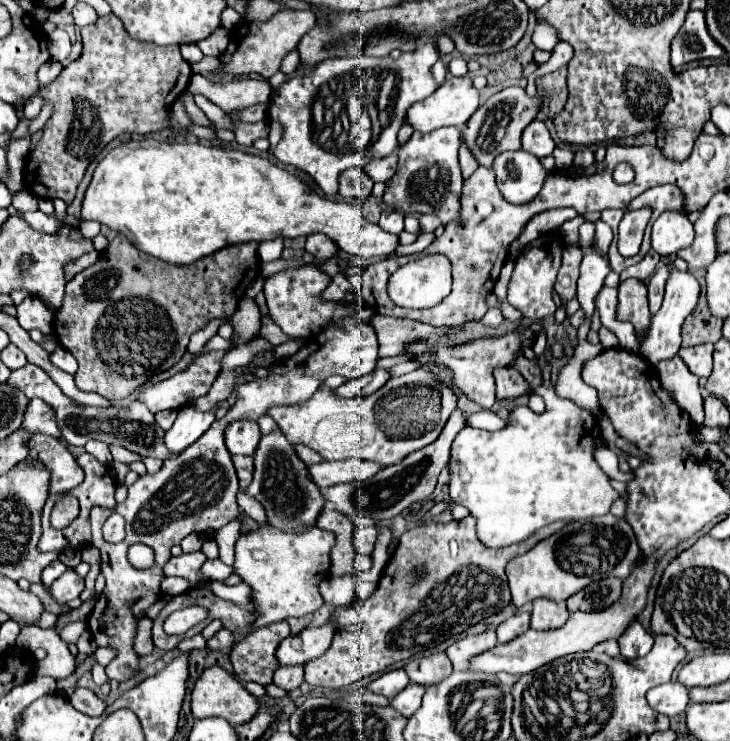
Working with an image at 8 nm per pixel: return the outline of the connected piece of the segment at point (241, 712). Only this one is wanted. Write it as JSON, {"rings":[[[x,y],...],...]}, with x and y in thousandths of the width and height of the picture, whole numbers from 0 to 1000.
{"rings":[[[301,897],[285,900],[277,906],[277,911],[271,914],[266,930],[263,930],[263,965],[268,970],[279,970],[279,968],[304,968],[310,970],[315,978],[329,978],[334,973],[342,973],[351,960],[353,960],[353,943],[348,943],[334,924],[315,911],[312,906],[307,906]]]}

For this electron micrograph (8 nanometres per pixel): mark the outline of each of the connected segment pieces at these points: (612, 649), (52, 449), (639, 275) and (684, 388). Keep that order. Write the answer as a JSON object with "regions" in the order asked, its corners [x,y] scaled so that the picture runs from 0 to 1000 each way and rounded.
{"regions":[[[[833,862],[833,865],[825,865],[819,868],[811,879],[816,881],[833,881],[836,887],[847,887],[849,884],[849,876],[847,876],[847,865],[844,862]]],[[[49,584],[36,595],[36,603],[38,603],[38,617],[36,617],[38,622],[58,625],[60,630],[66,630],[68,668],[90,665],[112,652],[115,638],[82,592]]],[[[890,339],[877,355],[860,360],[855,368],[849,368],[849,379],[858,379],[858,377],[874,377],[874,379],[888,379],[888,374],[896,368],[901,352],[904,352],[904,344],[899,344],[899,339]]],[[[932,482],[904,487],[899,501],[907,522],[921,530],[929,549],[934,552],[937,565],[942,565],[951,576],[959,576],[964,568],[964,549],[962,533],[956,530],[956,509],[942,501]]]]}

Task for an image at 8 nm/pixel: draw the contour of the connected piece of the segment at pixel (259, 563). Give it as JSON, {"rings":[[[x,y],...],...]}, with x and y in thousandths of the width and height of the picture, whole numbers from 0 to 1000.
{"rings":[[[362,706],[351,717],[329,722],[321,773],[348,798],[348,846],[362,846],[395,833],[414,833],[441,819],[444,811],[436,800],[436,789],[452,776],[452,746],[458,733],[460,725],[449,717],[438,717],[433,709],[414,711],[411,719],[392,719]]]}

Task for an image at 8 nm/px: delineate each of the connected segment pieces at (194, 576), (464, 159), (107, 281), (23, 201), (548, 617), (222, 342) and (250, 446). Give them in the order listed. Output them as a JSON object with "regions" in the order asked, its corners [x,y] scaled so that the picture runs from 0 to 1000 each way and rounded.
{"regions":[[[[277,744],[268,746],[249,746],[247,752],[236,752],[233,760],[225,765],[225,776],[244,776],[244,779],[255,779],[260,784],[260,789],[271,789],[279,787],[285,781],[279,781],[274,776],[274,762],[282,757],[282,749]]],[[[633,193],[633,198],[630,198],[630,225],[633,225],[633,236],[636,236],[636,242],[641,242],[652,228],[655,228],[655,220],[652,220],[652,215],[647,212],[647,206],[641,204],[641,198]]],[[[162,317],[134,355],[90,385],[74,449],[107,487],[104,520],[151,541],[164,541],[211,506],[241,493],[255,476],[263,449],[290,430],[321,425],[337,387],[353,374],[353,328],[307,333],[263,358],[233,358],[186,336]]],[[[22,260],[16,266],[16,277],[27,285],[27,287],[38,287],[38,285],[52,285],[52,271],[44,260]]],[[[734,808],[732,811],[732,825],[729,825],[729,849],[748,852],[748,849],[762,849],[770,846],[778,838],[778,822],[773,814],[762,814],[753,808]]],[[[296,451],[293,455],[290,455],[278,468],[277,475],[285,476],[290,472],[307,472],[307,471],[315,471],[318,468],[318,463],[315,460],[301,455],[299,451]]],[[[321,568],[310,579],[310,603],[318,614],[345,614],[359,592],[351,568]]]]}

